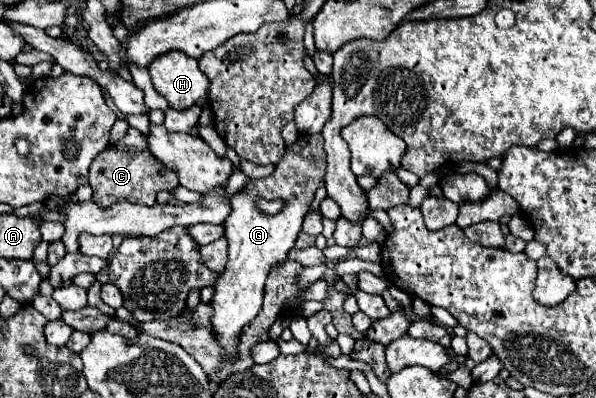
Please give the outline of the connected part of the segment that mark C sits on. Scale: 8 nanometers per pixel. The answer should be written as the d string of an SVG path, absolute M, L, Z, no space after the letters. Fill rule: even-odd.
M134 128L126 132L114 146L106 148L92 160L90 166L90 186L94 190L92 200L98 206L112 206L112 202L128 200L136 204L152 206L156 204L156 194L162 190L174 190L178 186L178 174L168 170L150 150L146 136Z

